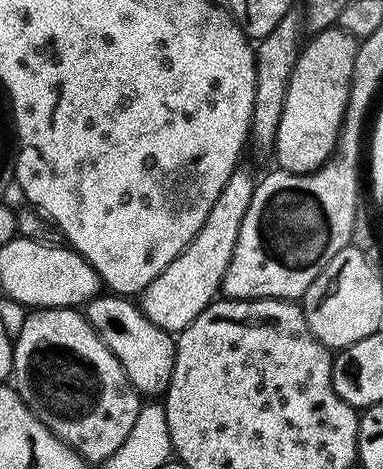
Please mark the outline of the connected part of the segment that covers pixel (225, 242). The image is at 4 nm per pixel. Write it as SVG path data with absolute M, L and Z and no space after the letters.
M244 168L236 169L226 180L226 188L218 192L218 200L214 200L214 208L210 208L210 216L202 224L198 236L186 244L186 248L139 295L138 305L145 316L158 328L169 332L179 332L191 324L211 302L217 301L221 293L220 285L226 276L226 268L230 258L234 256L234 244L238 244L238 228L242 228L242 218L246 216L246 208L250 208L250 196L254 196L257 179Z

